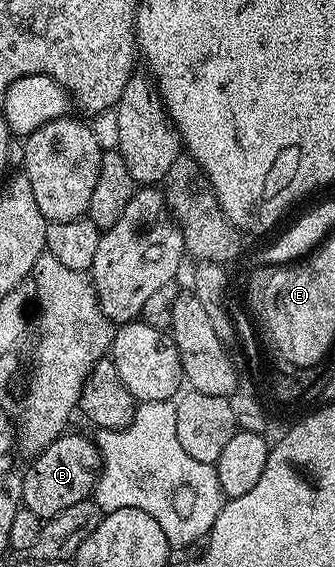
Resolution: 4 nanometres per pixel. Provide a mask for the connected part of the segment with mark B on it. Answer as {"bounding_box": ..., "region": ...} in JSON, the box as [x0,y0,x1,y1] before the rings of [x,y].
{"bounding_box":[19,432,100,519],"region":[[[65,432],[41,453],[35,454],[31,458],[32,466],[24,473],[19,493],[22,505],[34,511],[41,519],[58,515],[79,501],[89,500],[96,487],[96,479],[100,475],[100,450],[91,436],[82,437],[72,432]]]}

